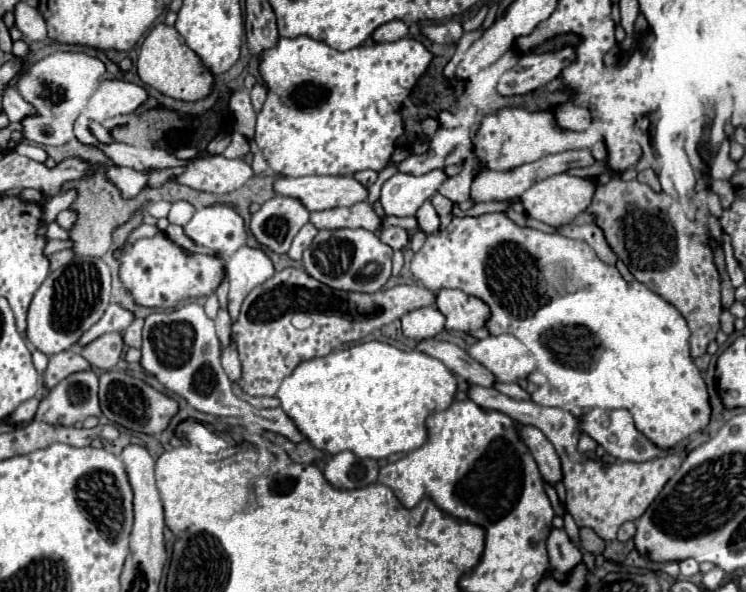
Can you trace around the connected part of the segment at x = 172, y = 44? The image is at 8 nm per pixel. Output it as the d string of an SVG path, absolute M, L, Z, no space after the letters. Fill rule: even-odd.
M165 23L155 25L145 37L139 49L137 75L141 77L143 83L155 87L163 95L181 101L199 101L211 93L213 85L213 77L211 73L207 73L207 69L203 69L203 65L199 65L199 57L195 57L195 53L187 49L187 43L183 41L183 37L179 37L177 29Z

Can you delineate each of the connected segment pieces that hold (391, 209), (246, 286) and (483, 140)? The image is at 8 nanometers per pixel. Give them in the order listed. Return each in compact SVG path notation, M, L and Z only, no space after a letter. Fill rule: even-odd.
M435 169L419 177L407 173L395 173L391 179L383 183L379 203L385 215L395 215L395 217L415 215L417 209L427 199L433 197L433 193L439 189L439 185L445 179L447 175L443 169Z
M241 247L239 251L235 251L227 259L225 269L227 269L229 285L231 285L227 309L231 315L231 323L235 323L247 293L253 287L267 281L275 273L275 269L271 259L261 249L251 249L251 247Z
M499 109L483 119L477 131L475 155L485 161L483 169L515 169L523 163L537 161L549 153L561 153L569 149L589 149L599 137L589 131L563 131L553 123L551 111L525 111L525 109Z

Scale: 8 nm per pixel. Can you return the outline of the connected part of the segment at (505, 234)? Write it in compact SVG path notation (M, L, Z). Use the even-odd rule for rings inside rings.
M503 213L453 217L443 231L429 235L421 251L413 255L411 273L429 291L443 287L461 289L487 303L491 309L491 317L485 323L489 333L515 335L535 359L535 371L543 373L567 401L559 409L569 411L577 419L595 407L625 407L633 415L635 427L653 445L665 449L701 431L711 419L705 381L689 355L689 329L679 311L643 283L627 283L617 267L605 265L585 241L519 227ZM533 267L539 271L535 281L537 293L541 293L539 299L545 299L545 305L539 307L533 307Z

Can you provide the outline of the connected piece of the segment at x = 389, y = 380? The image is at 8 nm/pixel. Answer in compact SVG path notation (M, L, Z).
M365 341L349 349L331 351L325 357L303 361L283 379L277 399L299 433L319 451L337 455L345 449L361 459L385 459L391 453L407 453L427 441L423 417L431 409L447 409L457 391L457 377L439 361L421 351L401 351L389 343Z

